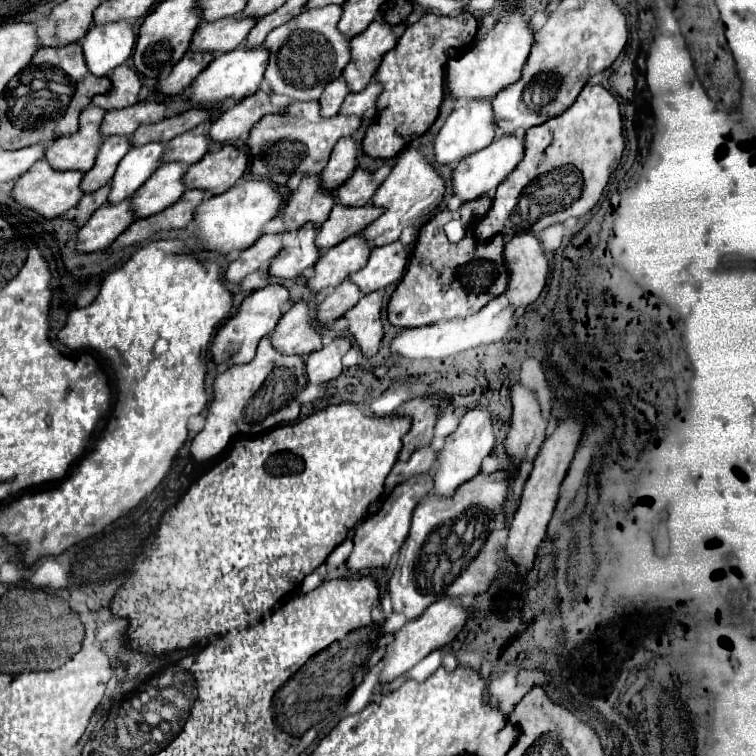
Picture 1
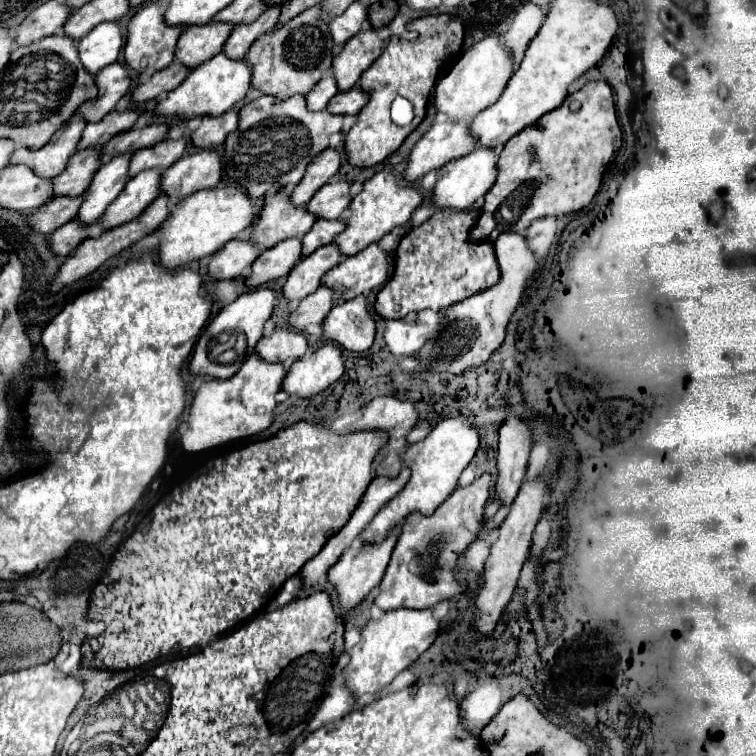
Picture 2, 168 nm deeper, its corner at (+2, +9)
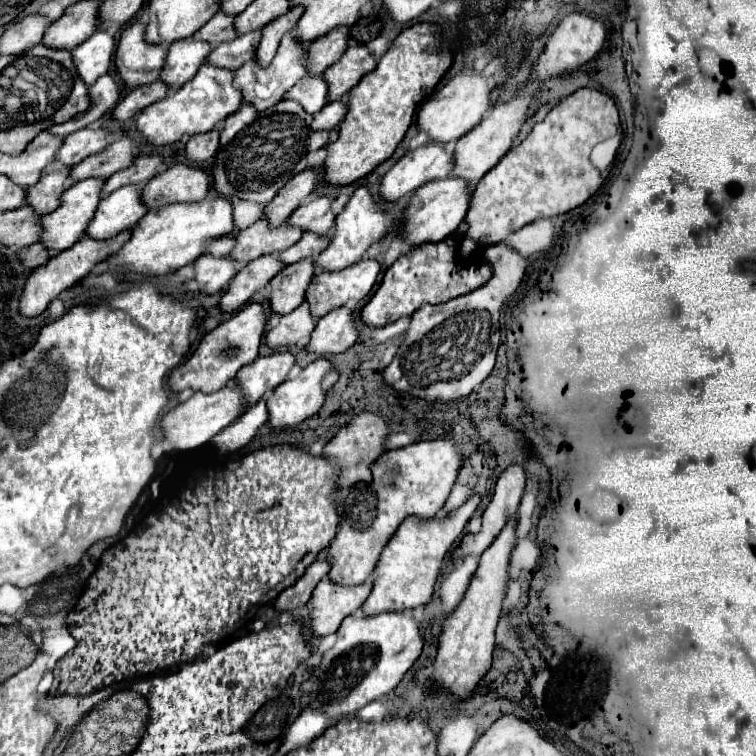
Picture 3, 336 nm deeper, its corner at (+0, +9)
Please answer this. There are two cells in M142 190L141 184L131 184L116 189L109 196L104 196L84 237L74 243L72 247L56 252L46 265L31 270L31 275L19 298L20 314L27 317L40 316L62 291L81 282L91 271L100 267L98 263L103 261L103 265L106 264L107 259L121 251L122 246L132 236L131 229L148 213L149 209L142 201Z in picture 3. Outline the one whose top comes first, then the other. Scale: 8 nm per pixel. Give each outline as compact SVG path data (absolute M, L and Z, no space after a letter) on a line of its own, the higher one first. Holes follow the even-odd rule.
M131 184L116 189L109 196L104 196L98 207L97 214L93 217L93 222L90 222L85 235L94 239L104 240L114 237L122 231L134 228L135 224L138 224L149 210L144 201L142 201L142 190L141 184Z
M131 230L122 231L114 237L104 240L84 235L72 247L62 252L56 252L55 256L50 258L46 265L41 265L31 270L31 275L29 275L19 298L20 314L27 317L40 316L41 313L47 310L51 301L58 298L62 291L81 282L91 271L100 267L98 263L103 261L103 265L106 264L107 259L121 251L122 246L129 241L130 236L132 236Z

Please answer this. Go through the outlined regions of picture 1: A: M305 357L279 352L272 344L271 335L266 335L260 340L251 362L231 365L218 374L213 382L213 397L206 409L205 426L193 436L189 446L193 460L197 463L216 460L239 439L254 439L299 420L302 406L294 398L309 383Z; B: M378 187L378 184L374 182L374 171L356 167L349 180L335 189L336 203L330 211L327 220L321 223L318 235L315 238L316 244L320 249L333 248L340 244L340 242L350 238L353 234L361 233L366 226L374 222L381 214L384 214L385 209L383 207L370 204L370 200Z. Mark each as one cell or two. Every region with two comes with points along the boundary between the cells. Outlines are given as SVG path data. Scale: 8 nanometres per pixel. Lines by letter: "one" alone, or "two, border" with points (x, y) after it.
A: one
B: two, border (336, 202), (347, 205), (369, 203)

